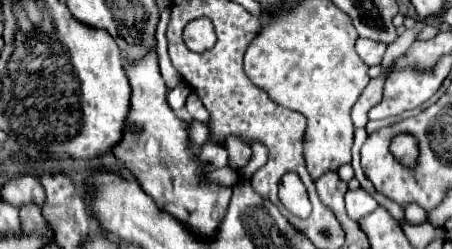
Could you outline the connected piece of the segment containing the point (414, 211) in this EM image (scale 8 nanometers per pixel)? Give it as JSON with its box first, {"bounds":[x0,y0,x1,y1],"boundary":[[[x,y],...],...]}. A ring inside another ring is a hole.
{"bounds":[404,205,428,225],"boundary":[[[408,205],[406,209],[404,209],[404,213],[406,213],[406,219],[408,219],[408,223],[412,223],[412,225],[420,225],[420,223],[426,223],[428,221],[428,213],[422,209],[422,207],[418,207],[418,205]]]}

